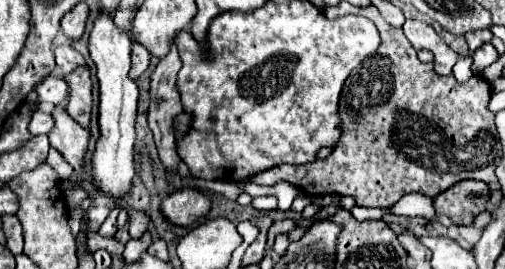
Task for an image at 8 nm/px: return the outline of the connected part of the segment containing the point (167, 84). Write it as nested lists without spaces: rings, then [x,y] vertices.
[[[170,44],[170,50],[168,54],[158,62],[156,70],[152,72],[150,76],[150,108],[148,108],[148,126],[154,134],[154,142],[158,146],[158,154],[160,154],[160,160],[166,168],[176,168],[180,158],[176,154],[176,132],[174,132],[174,118],[183,111],[182,104],[180,104],[180,94],[176,90],[176,76],[178,76],[178,70],[182,68],[182,62],[180,62],[180,56],[178,56],[178,50],[174,44]]]

